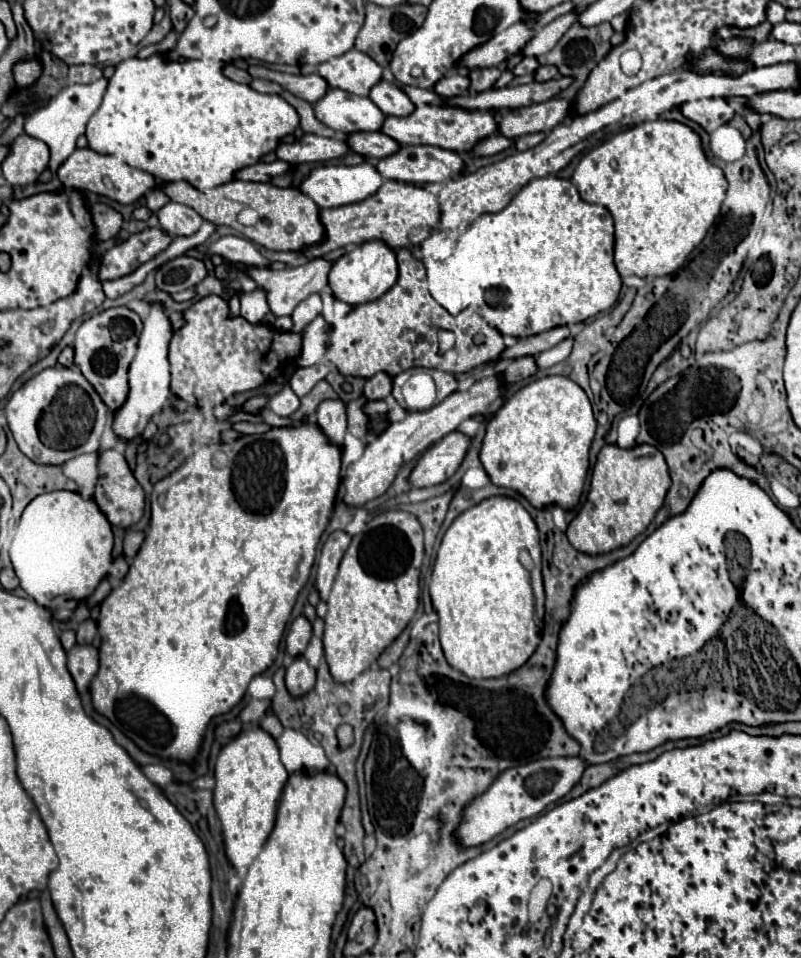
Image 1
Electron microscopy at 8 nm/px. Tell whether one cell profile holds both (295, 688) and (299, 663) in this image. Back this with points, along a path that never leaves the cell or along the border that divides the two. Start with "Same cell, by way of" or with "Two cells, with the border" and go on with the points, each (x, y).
Same cell, by way of (293, 680)

